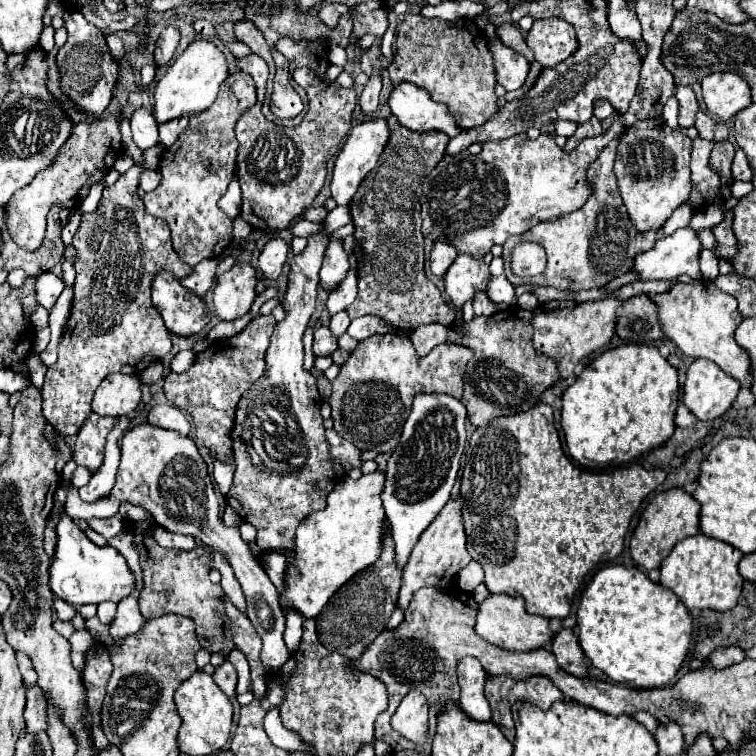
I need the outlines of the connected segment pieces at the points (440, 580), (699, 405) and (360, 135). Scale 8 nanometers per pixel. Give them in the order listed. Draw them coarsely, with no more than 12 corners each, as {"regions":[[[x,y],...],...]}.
{"regions":[[[460,497],[436,515],[408,559],[396,607],[420,587],[454,585],[472,561]],[[696,359],[682,403],[700,421],[730,409],[740,383]],[[388,119],[350,131],[330,185],[348,205],[390,139]]]}

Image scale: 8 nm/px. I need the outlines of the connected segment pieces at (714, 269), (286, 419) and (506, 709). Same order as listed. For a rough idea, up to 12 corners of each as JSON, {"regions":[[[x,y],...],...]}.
{"regions":[[[708,249],[700,253],[700,273],[706,281],[718,277],[718,259]],[[330,237],[290,261],[266,371],[242,395],[226,501],[292,549],[336,477],[302,335]],[[488,677],[484,695],[492,723],[514,739],[510,707],[526,699],[524,681]]]}

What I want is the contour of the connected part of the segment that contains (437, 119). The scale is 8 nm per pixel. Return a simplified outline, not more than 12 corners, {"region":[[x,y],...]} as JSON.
{"region":[[410,83],[392,89],[388,105],[412,131],[462,129],[446,105]]}

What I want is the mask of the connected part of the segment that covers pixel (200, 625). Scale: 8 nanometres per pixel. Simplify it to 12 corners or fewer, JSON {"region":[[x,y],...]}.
{"region":[[154,521],[134,523],[144,619],[164,613],[196,623],[202,649],[236,649],[208,579],[212,555],[164,549]]}

